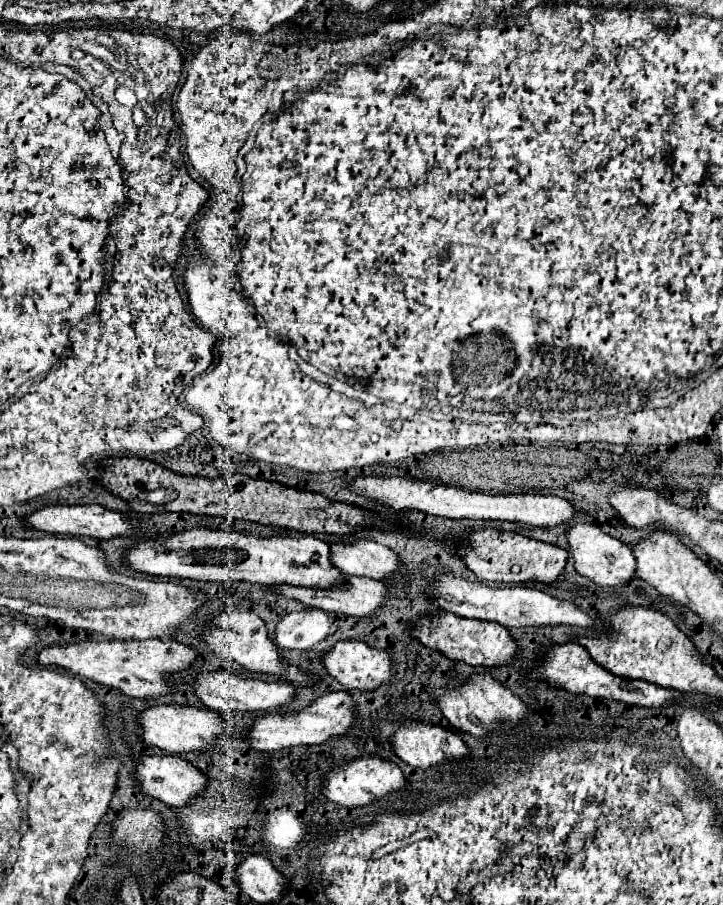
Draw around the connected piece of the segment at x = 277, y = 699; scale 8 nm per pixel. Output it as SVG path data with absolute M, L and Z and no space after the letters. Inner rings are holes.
M202 671L192 681L194 695L212 711L274 711L280 705L288 705L294 695L294 687L286 683L266 683L232 671Z

